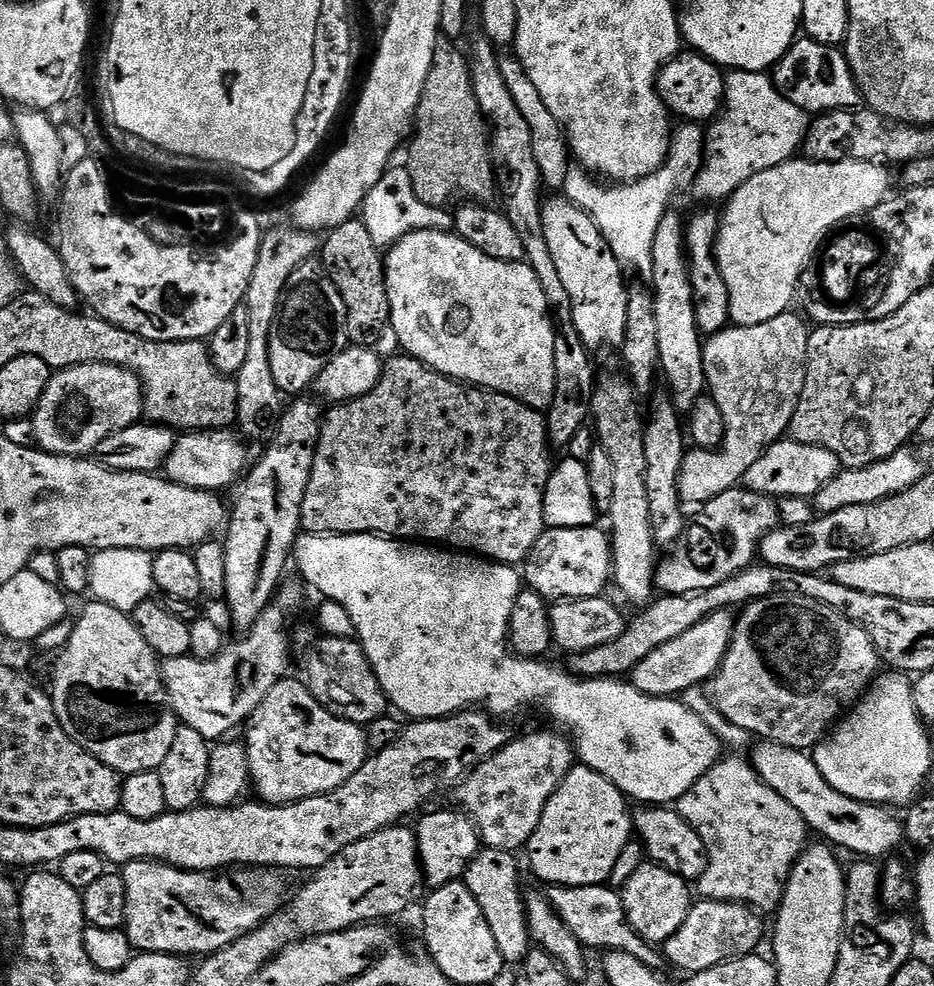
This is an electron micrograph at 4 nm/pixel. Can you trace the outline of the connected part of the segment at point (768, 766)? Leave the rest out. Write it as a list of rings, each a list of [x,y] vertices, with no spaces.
[[[772,740],[757,745],[750,755],[754,771],[760,775],[762,782],[766,782],[766,786],[770,786],[770,790],[774,790],[774,794],[782,794],[782,798],[786,798],[786,802],[802,814],[809,829],[815,835],[817,832],[820,835],[817,837],[823,838],[829,845],[845,848],[856,858],[888,858],[899,844],[905,843],[904,826],[899,815],[891,816],[888,813],[891,811],[879,804],[867,804],[846,794],[838,794],[838,790],[822,778],[822,770],[818,770],[807,751],[775,744]]]

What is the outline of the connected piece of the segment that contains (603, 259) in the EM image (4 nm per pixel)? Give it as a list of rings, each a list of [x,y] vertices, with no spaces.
[[[556,194],[553,200],[545,199],[540,209],[540,221],[544,227],[546,246],[554,258],[558,278],[566,286],[566,294],[572,299],[574,330],[582,338],[589,353],[596,354],[599,348],[609,344],[612,350],[619,349],[626,334],[626,302],[629,285],[624,284],[625,269],[615,257],[591,214],[578,205]]]

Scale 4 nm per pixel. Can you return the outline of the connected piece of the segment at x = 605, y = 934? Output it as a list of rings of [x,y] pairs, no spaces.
[[[607,883],[594,886],[578,886],[577,888],[561,888],[552,886],[547,889],[548,901],[554,910],[570,928],[570,934],[578,938],[585,949],[600,948],[604,952],[625,952],[634,954],[638,962],[646,962],[646,966],[656,968],[658,952],[653,945],[647,944],[642,937],[630,926],[628,915],[624,909],[621,893]]]

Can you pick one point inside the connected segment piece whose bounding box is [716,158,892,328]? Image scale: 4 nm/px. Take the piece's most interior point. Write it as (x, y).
(774, 225)

